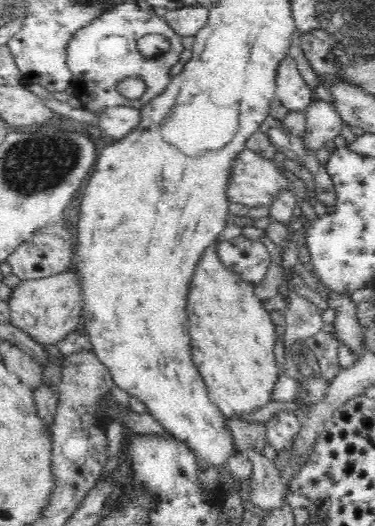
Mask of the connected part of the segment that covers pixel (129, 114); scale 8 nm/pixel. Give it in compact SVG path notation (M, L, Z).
M121 106L105 109L98 115L99 129L115 139L123 139L141 125L139 108Z

